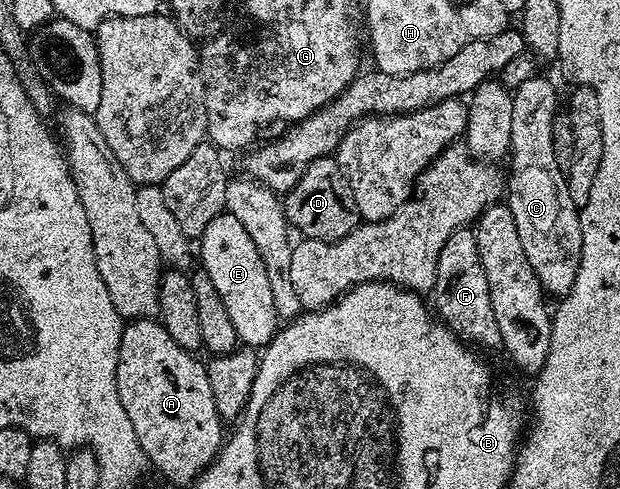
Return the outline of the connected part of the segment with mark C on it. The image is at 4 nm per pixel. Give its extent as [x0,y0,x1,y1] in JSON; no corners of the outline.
[505,76,583,296]

